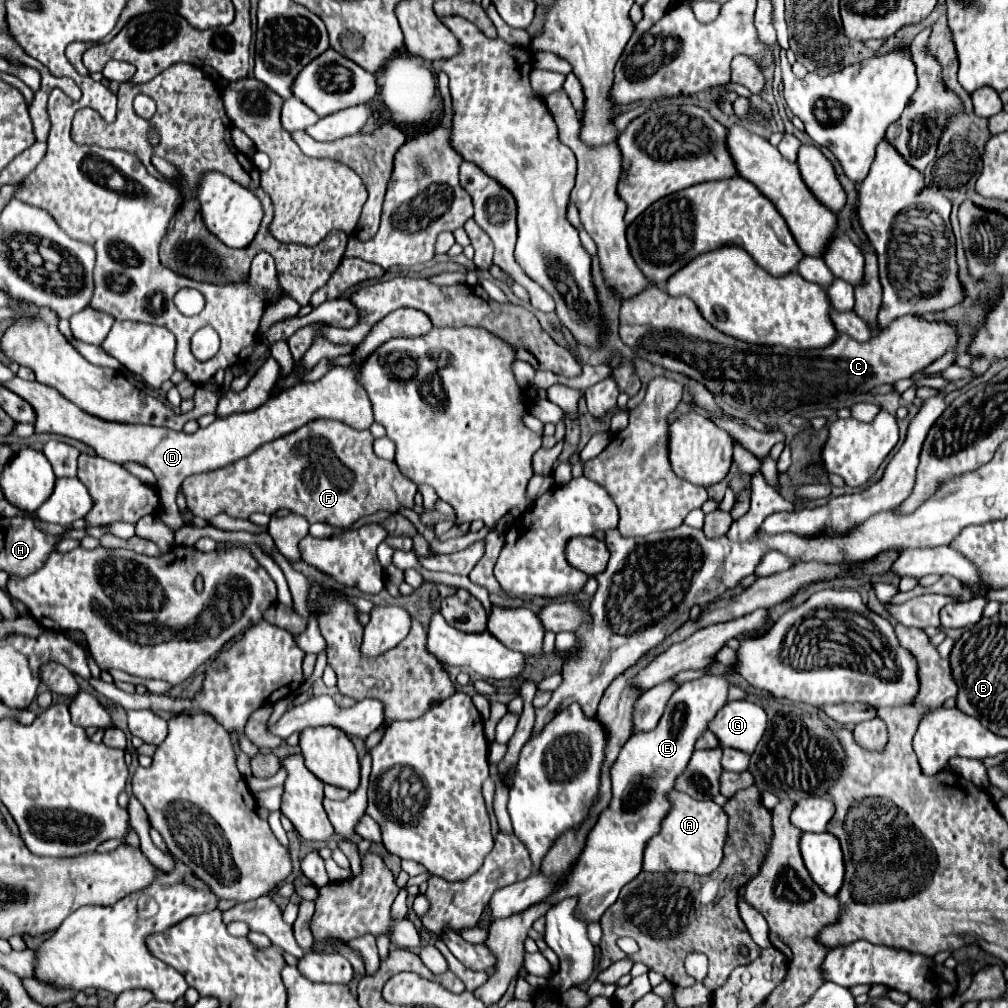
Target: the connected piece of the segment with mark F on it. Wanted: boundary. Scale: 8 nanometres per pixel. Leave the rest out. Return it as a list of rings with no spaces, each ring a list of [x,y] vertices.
[[[312,420],[302,428],[264,444],[260,450],[232,466],[188,476],[182,482],[182,490],[188,508],[204,520],[210,520],[222,512],[232,518],[248,520],[248,516],[254,512],[274,514],[280,508],[288,508],[294,514],[304,516],[310,524],[326,522],[332,526],[350,526],[352,522],[380,510],[398,512],[400,508],[414,508],[414,496],[418,492],[416,484],[408,482],[394,462],[378,458],[374,454],[372,442],[374,438],[370,430],[354,430],[340,420]]]

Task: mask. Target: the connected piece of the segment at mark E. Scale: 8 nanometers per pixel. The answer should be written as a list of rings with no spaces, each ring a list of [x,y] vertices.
[[[714,674],[684,682],[670,698],[658,726],[650,732],[636,732],[620,750],[620,756],[610,768],[612,800],[588,834],[586,850],[576,862],[572,874],[564,882],[544,878],[542,874],[532,874],[518,884],[498,888],[498,892],[494,892],[490,898],[492,918],[506,918],[514,912],[526,910],[536,902],[556,904],[562,898],[578,896],[580,916],[584,916],[588,922],[598,920],[618,898],[620,890],[642,872],[644,848],[660,832],[662,820],[672,808],[668,794],[674,790],[678,776],[686,770],[694,754],[696,740],[708,732],[710,720],[716,716],[720,706],[726,704],[728,684],[730,678]]]

